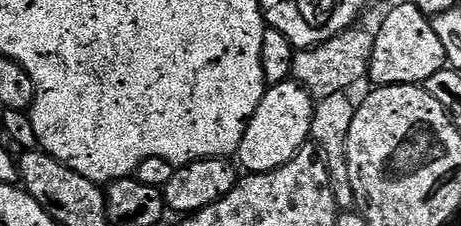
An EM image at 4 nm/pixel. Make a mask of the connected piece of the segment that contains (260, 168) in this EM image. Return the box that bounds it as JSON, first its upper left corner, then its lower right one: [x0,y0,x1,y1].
[236,79,316,174]

